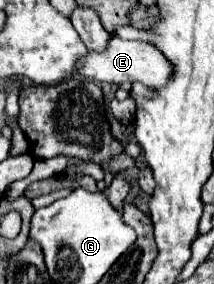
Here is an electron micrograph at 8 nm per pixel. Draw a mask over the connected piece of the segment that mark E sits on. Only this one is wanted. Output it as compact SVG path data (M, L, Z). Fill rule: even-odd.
M116 35L110 37L108 47L104 51L88 51L84 59L80 59L80 63L76 63L76 71L88 79L96 79L96 81L108 81L108 83L134 83L134 81L142 81L148 87L162 87L164 83L168 83L170 75L172 75L172 65L168 63L168 59L150 43L144 41L124 41Z

